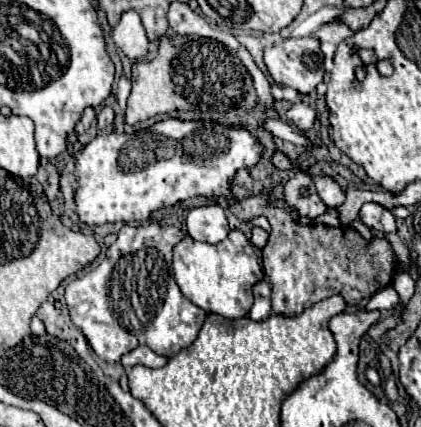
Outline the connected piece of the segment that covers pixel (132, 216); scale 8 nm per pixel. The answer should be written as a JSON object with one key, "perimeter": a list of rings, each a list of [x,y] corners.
{"perimeter":[[[169,118],[153,124],[153,130],[141,130],[135,134],[99,134],[95,136],[75,158],[75,212],[81,222],[89,226],[107,224],[107,222],[133,222],[145,220],[149,214],[161,206],[173,206],[191,196],[227,196],[229,182],[233,180],[239,168],[249,168],[259,162],[261,146],[255,144],[255,138],[247,130],[225,128],[213,122],[183,122]]]}

